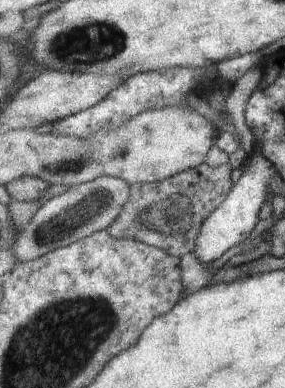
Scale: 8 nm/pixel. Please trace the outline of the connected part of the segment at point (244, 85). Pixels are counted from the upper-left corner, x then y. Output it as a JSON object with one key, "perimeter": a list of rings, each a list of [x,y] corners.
{"perimeter":[[[262,61],[258,66],[250,69],[235,85],[232,85],[226,99],[226,112],[239,135],[242,148],[249,156],[256,146],[256,136],[247,124],[247,104],[265,75],[263,70]]]}

